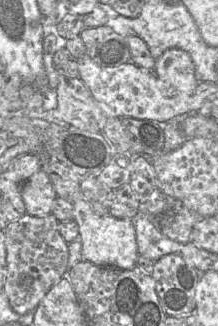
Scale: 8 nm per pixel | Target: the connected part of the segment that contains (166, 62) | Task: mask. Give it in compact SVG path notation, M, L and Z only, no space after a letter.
M177 48L166 50L156 59L153 73L164 84L185 94L191 94L199 83L191 57Z

